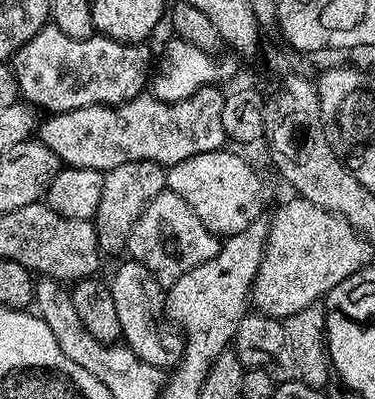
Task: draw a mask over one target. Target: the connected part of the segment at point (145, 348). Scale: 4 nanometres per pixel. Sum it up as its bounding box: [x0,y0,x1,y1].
[109,261,183,369]

